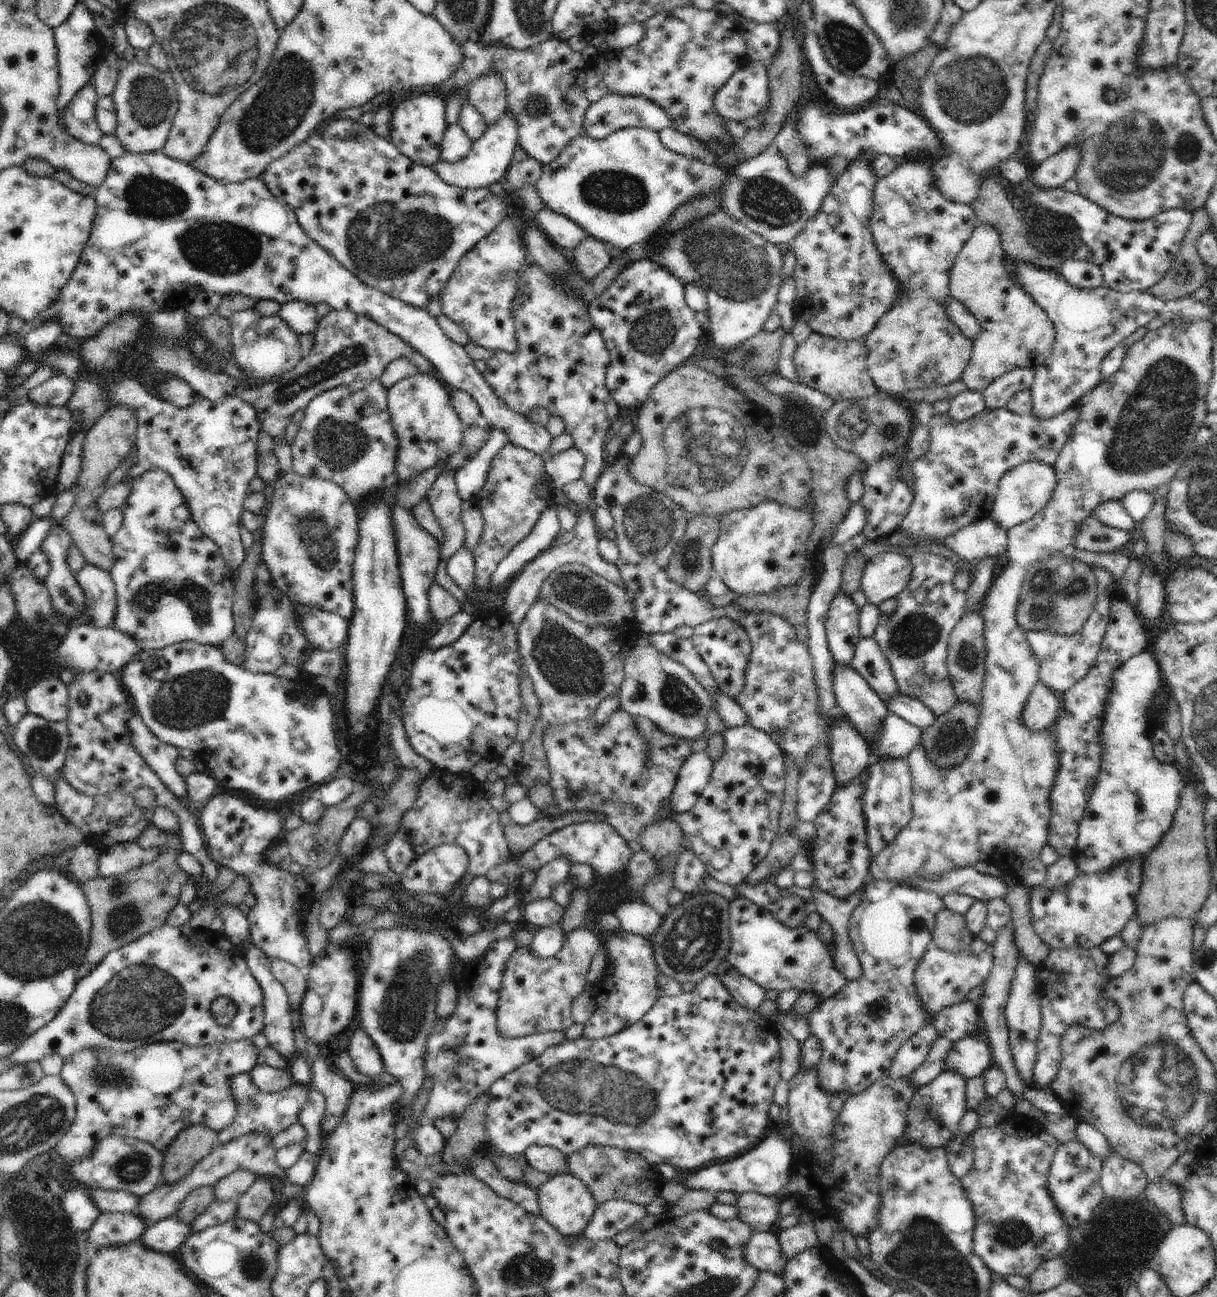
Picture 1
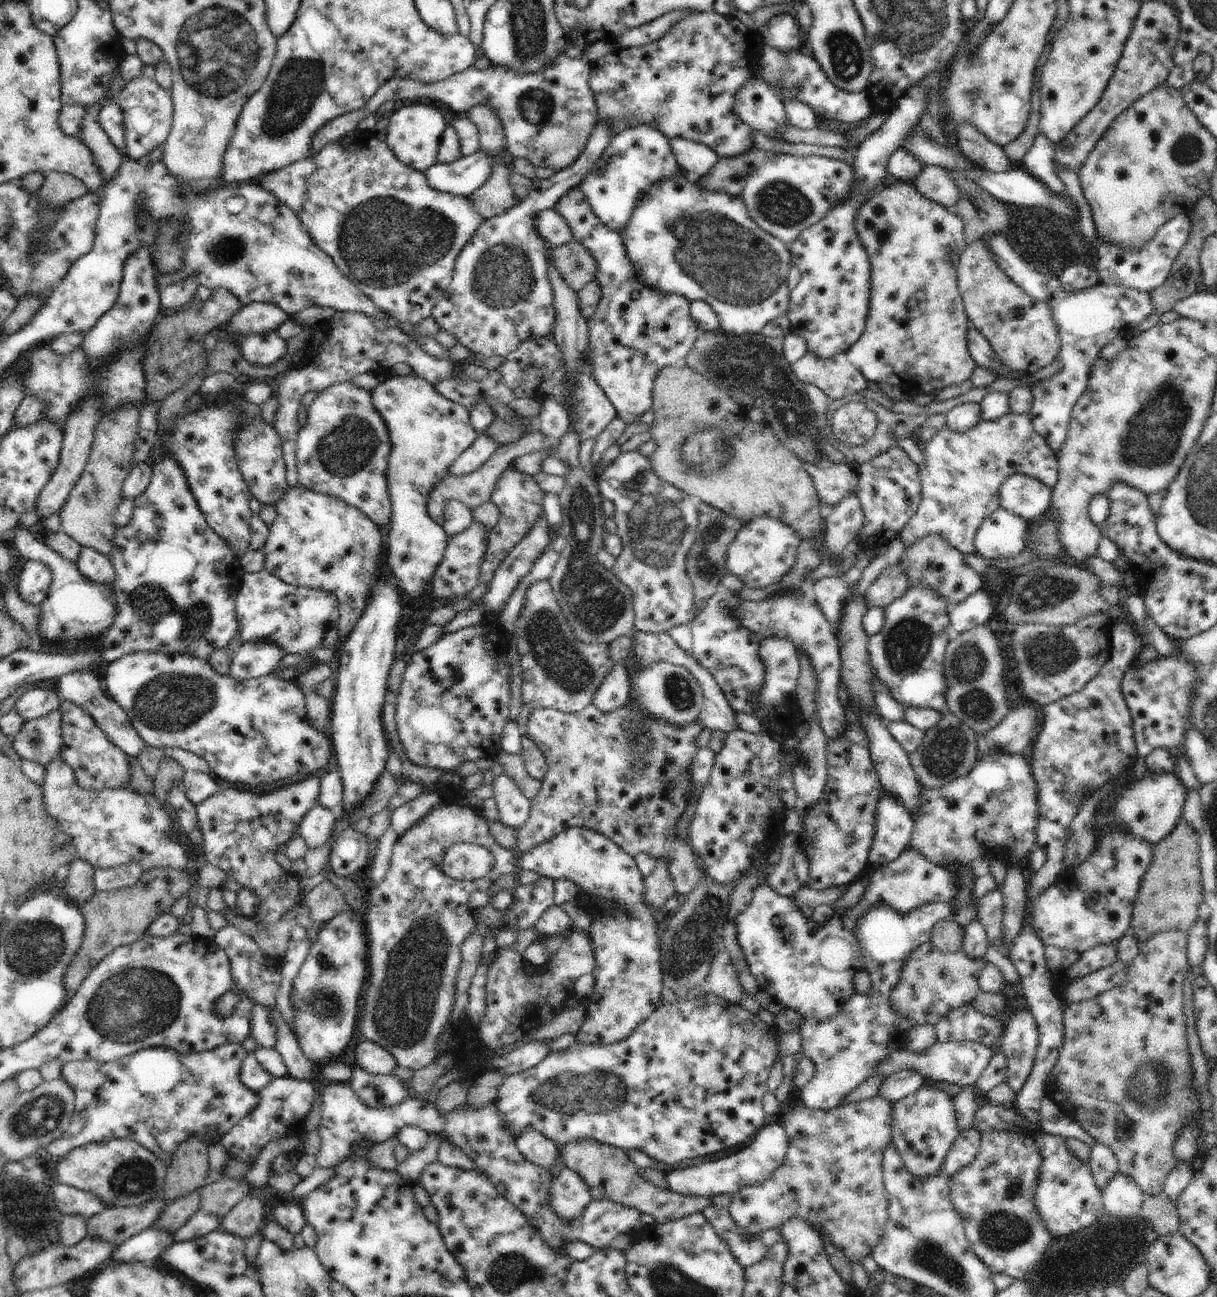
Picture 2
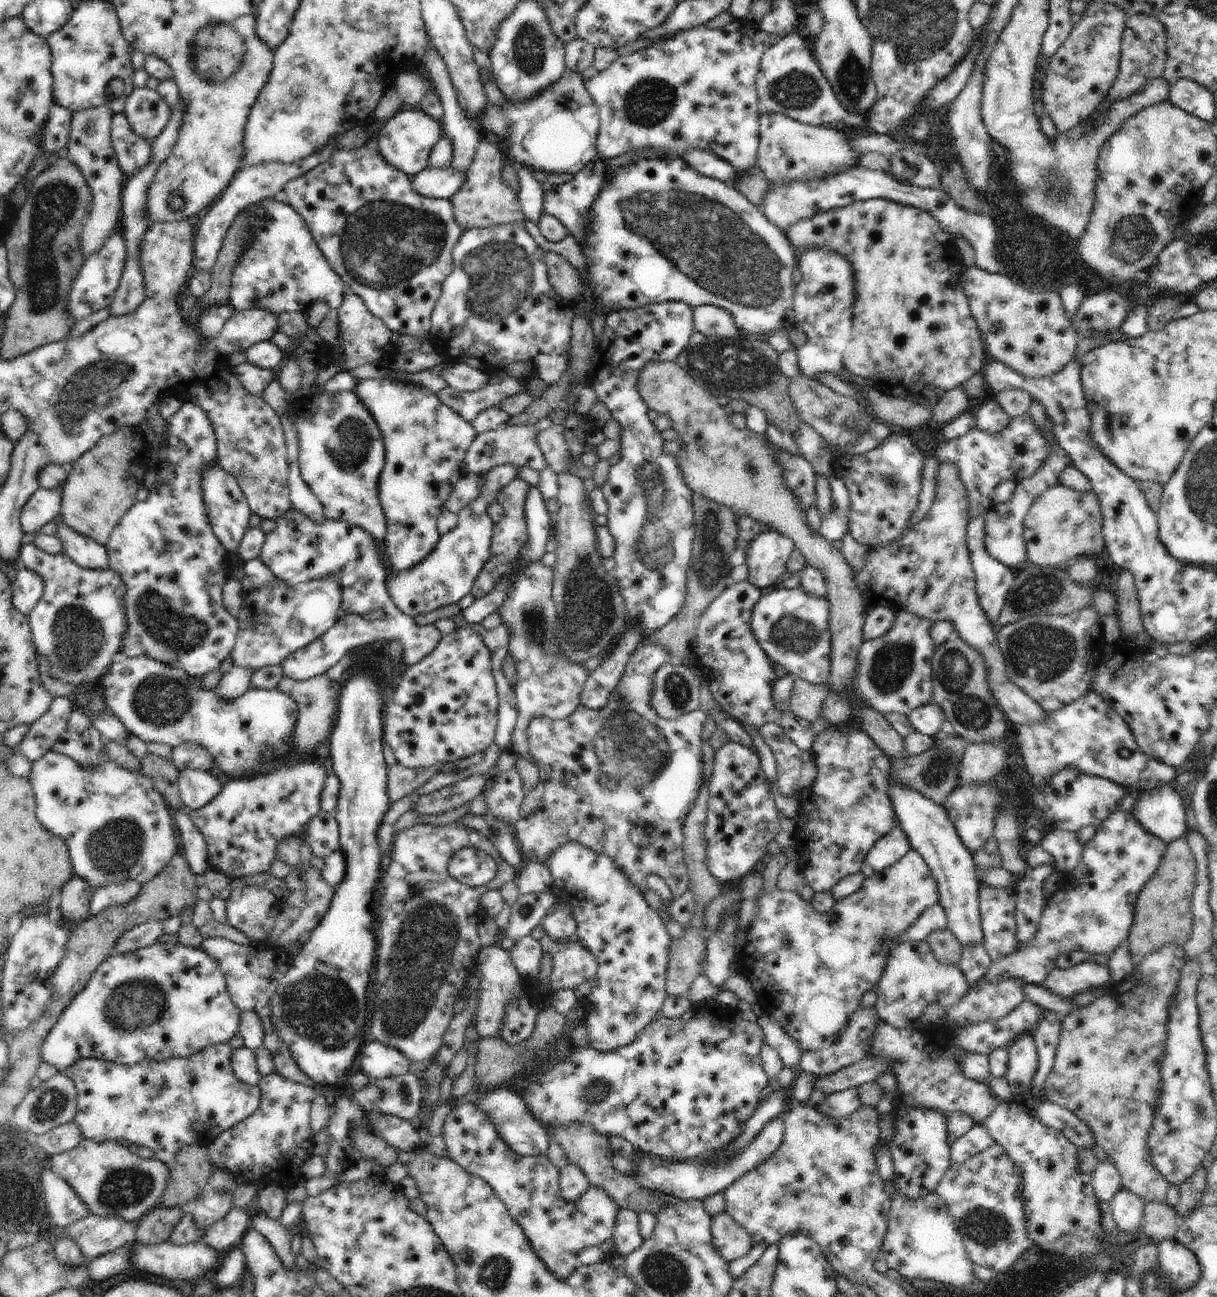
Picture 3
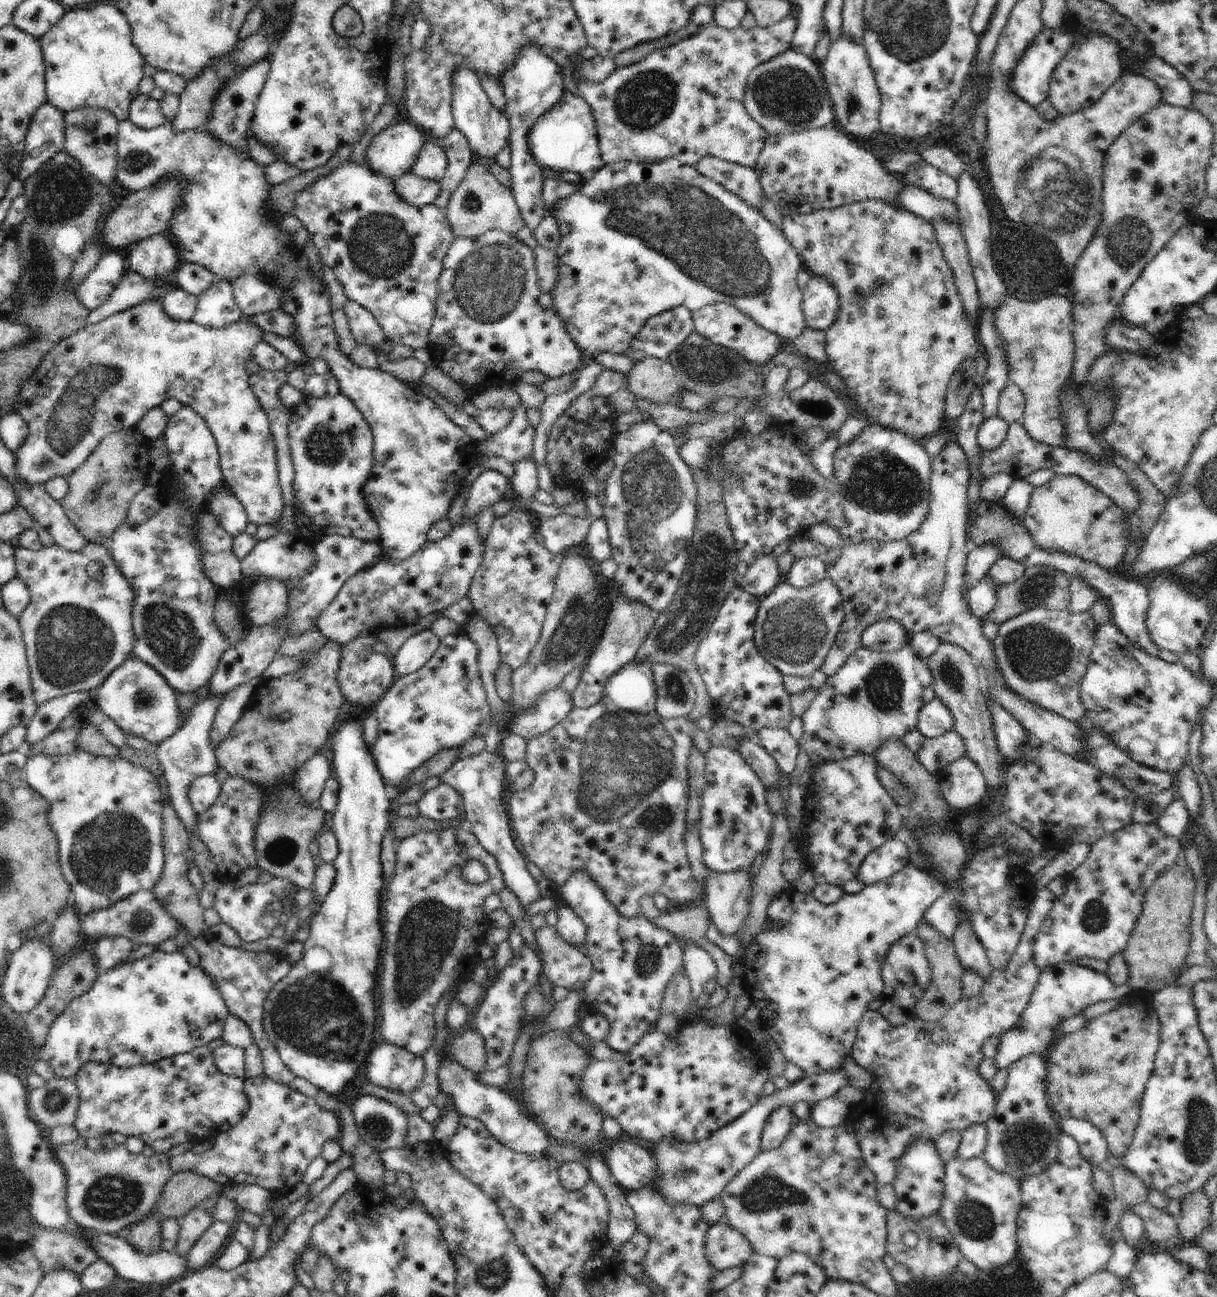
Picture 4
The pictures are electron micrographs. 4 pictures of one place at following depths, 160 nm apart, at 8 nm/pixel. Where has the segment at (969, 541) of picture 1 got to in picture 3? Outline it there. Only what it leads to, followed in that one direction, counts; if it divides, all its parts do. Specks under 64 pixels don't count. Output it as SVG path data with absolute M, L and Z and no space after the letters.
M1046 430L1042 436L1048 441L1051 446L1051 451L1048 460L1043 464L1038 472L1035 472L1029 479L1017 481L1016 488L1012 493L1012 498L1009 498L1005 503L995 503L988 510L985 516L985 549L986 552L995 558L998 562L1009 566L1010 568L1022 564L1027 559L1027 550L1023 537L1023 520L1032 506L1036 497L1039 497L1048 488L1060 484L1059 474L1066 468L1072 467L1070 457L1060 447L1055 437L1053 430Z

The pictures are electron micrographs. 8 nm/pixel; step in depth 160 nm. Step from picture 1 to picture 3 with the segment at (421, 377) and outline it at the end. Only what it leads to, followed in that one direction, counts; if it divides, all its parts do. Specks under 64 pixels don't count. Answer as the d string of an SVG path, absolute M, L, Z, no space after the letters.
M360 379L353 390L355 395L363 402L363 405L370 411L370 414L375 418L376 424L383 434L383 441L386 444L386 464L384 464L384 470L380 474L380 480L378 480L378 496L381 507L384 511L384 516L387 520L387 531L384 537L384 544L386 544L386 554L388 554L388 560L390 560L390 566L396 570L396 572L408 571L409 568L415 567L416 564L425 560L425 558L436 549L436 543L441 537L439 530L437 529L437 520L442 512L445 502L452 494L455 484L464 476L468 470L465 466L465 454L468 452L468 448L472 444L474 438L476 438L477 432L474 427L466 422L455 410L447 407L437 396L436 393L428 389L428 387L416 385L408 382L392 382L390 379Z

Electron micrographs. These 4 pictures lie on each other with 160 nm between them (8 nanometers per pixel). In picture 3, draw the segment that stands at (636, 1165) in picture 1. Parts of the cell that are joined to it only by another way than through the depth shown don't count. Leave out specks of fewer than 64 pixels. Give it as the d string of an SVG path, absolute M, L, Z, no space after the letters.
M570 1123L568 1127L552 1128L550 1134L552 1139L564 1149L567 1162L574 1163L579 1169L582 1169L589 1183L592 1186L602 1187L619 1208L629 1208L637 1213L650 1211L656 1214L665 1205L661 1200L661 1194L641 1187L634 1178L624 1175L612 1167L611 1156L613 1153L609 1145L609 1138L605 1134L600 1134L592 1125Z

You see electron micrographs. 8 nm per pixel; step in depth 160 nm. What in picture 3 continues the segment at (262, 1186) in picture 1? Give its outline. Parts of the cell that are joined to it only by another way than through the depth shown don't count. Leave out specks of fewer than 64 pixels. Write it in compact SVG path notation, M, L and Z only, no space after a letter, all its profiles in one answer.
M247 1208L232 1209L224 1218L213 1224L201 1236L200 1240L207 1244L214 1252L224 1256L233 1247L239 1246L244 1233L250 1228Z

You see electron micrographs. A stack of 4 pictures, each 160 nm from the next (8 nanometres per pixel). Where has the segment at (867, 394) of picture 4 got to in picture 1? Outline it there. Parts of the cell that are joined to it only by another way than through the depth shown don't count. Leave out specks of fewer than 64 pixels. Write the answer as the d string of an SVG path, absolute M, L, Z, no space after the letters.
M905 159L896 167L894 172L891 172L887 177L878 179L873 192L873 211L869 220L869 229L871 230L876 248L885 262L891 273L899 284L899 299L892 303L890 307L876 323L876 326L865 337L865 344L869 350L866 362L868 374L871 376L873 383L878 390L886 392L888 395L902 394L908 391L927 389L935 386L944 386L952 384L954 381L959 381L963 378L963 372L966 370L968 363L971 361L973 353L973 342L962 334L962 331L950 320L946 312L948 299L951 298L949 289L950 273L954 264L954 259L962 250L964 243L970 238L972 231L980 224L976 218L975 210L967 204L955 203L954 201L946 200L946 197L936 188L935 177L931 173L931 159Z

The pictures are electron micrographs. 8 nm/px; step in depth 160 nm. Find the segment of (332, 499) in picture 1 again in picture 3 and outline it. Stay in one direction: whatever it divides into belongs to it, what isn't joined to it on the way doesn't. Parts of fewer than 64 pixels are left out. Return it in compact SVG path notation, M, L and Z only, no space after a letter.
M292 508L277 520L277 525L273 532L267 533L259 558L273 572L273 575L278 578L278 581L294 586L319 579L320 577L334 575L341 584L340 620L322 636L319 636L318 639L314 639L312 644L295 650L291 655L282 660L280 664L284 677L303 681L304 679L327 672L329 668L332 668L342 658L347 650L374 644L374 640L380 640L380 638L401 641L403 648L402 662L405 664L405 668L407 668L414 666L420 660L424 660L442 640L442 633L436 628L435 624L416 625L411 616L404 614L392 602L385 584L386 570L382 567L376 548L377 545L371 534L368 534L363 528L354 527L344 521L328 519L324 520L322 524L314 524L307 516Z

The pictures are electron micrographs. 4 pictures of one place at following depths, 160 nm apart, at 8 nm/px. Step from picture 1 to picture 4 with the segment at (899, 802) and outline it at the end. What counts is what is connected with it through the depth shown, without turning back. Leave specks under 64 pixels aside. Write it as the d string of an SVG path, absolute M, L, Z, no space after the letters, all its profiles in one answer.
M894 837L866 856L856 877L865 885L882 882L888 880L909 862L905 842Z

